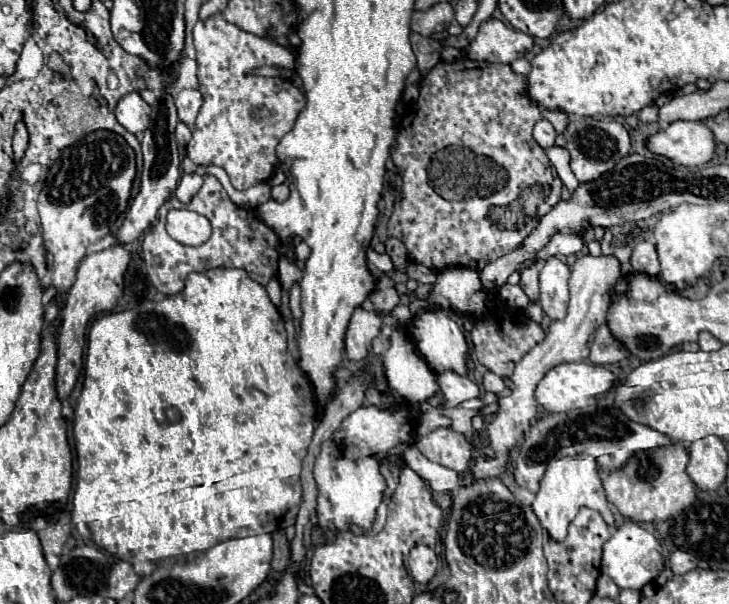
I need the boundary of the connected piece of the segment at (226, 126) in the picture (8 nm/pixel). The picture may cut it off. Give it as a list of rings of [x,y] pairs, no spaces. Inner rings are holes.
[[[218,14],[194,26],[194,46],[198,52],[198,90],[204,102],[196,118],[192,140],[186,146],[190,160],[197,166],[222,166],[236,190],[248,190],[268,182],[278,166],[276,146],[280,138],[292,130],[300,110],[306,106],[306,96],[290,80],[246,74],[266,64],[292,68],[296,62],[294,52],[278,46],[270,38],[248,34]]]

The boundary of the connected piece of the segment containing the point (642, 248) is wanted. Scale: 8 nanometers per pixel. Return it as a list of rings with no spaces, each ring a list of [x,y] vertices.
[[[640,242],[638,246],[634,246],[630,264],[636,272],[644,272],[648,276],[656,276],[660,272],[660,264],[658,264],[658,256],[656,256],[656,246],[652,242]]]

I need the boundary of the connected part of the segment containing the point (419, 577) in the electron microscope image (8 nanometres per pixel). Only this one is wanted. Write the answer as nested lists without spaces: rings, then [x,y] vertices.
[[[418,544],[410,550],[408,568],[410,568],[410,574],[416,582],[428,584],[436,574],[436,566],[438,566],[438,558],[436,558],[434,550],[430,550],[428,546]]]

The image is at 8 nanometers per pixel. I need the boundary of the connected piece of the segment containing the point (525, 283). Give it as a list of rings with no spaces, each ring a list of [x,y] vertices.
[[[534,262],[530,264],[524,272],[522,272],[522,280],[520,280],[520,286],[522,290],[536,302],[538,300],[538,272],[542,270],[544,262]]]

